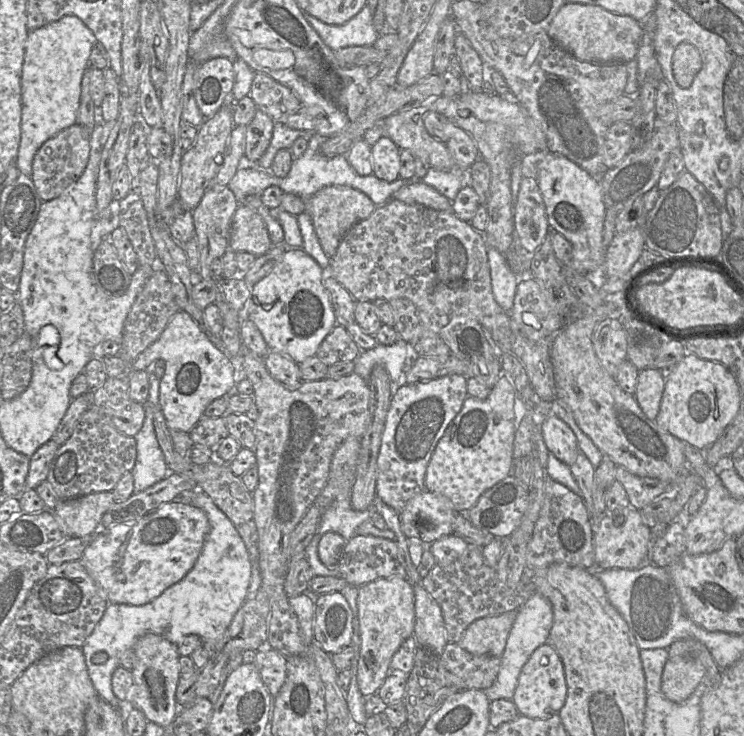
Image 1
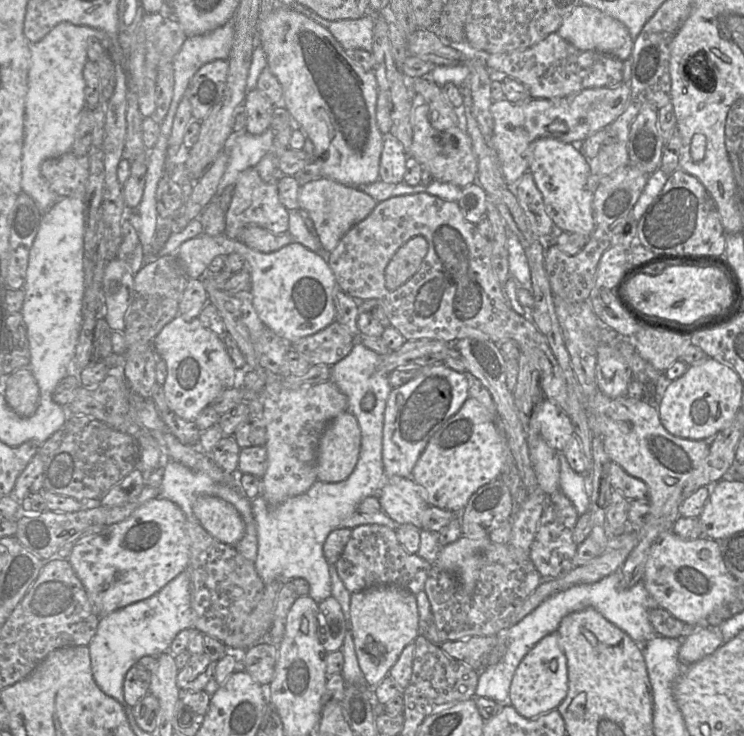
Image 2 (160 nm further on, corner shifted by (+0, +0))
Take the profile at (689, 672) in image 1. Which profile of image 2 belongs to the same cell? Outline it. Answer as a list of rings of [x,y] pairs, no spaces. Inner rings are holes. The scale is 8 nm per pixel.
[[[709,626],[682,640],[678,660],[686,668],[715,652],[723,643],[718,626]]]

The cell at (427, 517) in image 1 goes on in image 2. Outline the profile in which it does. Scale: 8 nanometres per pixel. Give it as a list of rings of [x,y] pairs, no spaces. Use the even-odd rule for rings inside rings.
[[[385,476],[378,500],[382,511],[399,525],[412,524],[422,529],[421,513],[428,504],[411,477]]]

